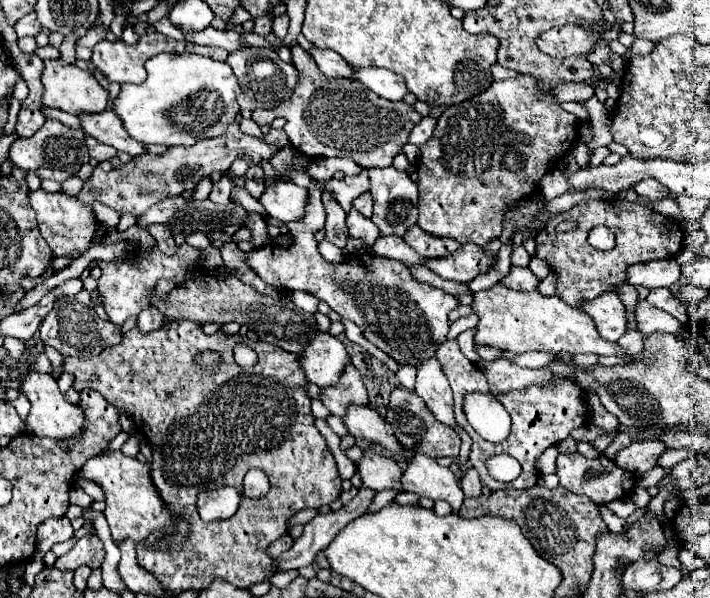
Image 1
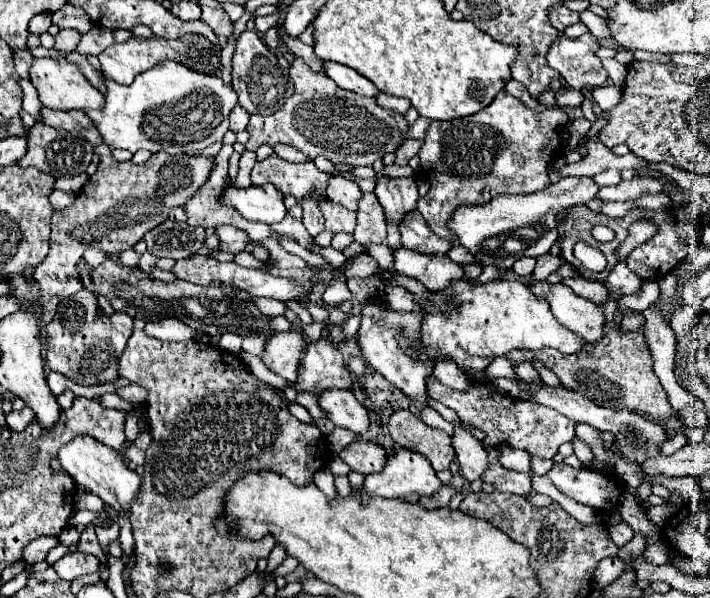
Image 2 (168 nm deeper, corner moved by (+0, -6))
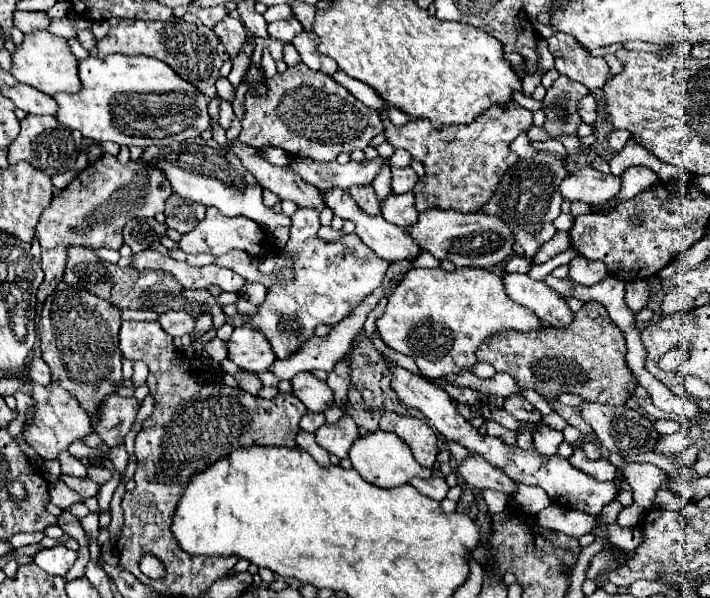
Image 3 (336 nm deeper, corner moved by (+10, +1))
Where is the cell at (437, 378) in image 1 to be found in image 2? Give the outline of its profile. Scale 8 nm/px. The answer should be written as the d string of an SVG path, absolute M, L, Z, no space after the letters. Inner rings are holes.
M454 426L454 450L456 450L456 460L460 464L462 476L468 482L480 480L482 474L488 470L488 454L486 448L466 430L462 430L460 426Z

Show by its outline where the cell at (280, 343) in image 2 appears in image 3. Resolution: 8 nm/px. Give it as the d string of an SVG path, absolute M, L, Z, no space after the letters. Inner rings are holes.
M236 327L228 341L228 357L242 369L264 373L270 371L276 355L264 333L252 327Z

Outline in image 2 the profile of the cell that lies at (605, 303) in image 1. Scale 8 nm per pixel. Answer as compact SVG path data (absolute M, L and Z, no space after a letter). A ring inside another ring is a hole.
M546 280L534 282L530 292L536 298L546 300L554 318L586 342L598 342L604 336L604 312L592 300L576 296L564 284L548 284Z

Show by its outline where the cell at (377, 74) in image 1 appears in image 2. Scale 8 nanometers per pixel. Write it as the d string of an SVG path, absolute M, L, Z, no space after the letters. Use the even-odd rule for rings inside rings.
M324 62L324 74L332 78L342 90L352 90L362 96L376 96L380 94L364 76L360 76L356 70L350 70L336 62Z

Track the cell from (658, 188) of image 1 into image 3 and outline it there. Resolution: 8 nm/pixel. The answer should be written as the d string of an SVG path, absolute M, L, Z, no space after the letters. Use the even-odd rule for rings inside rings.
M594 167L580 169L580 173L566 177L560 183L560 193L570 201L586 201L590 205L602 205L620 191L622 179L604 175Z

